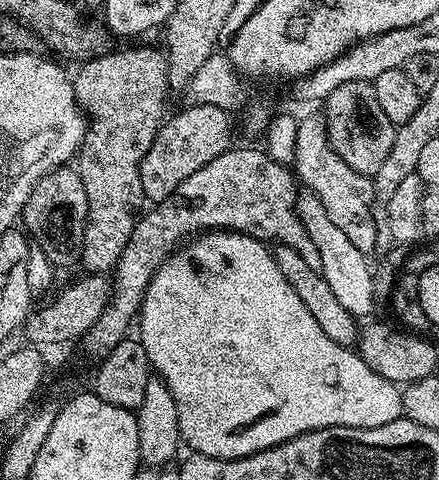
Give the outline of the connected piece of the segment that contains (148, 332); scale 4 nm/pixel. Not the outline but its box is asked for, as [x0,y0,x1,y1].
[136,230,402,460]

